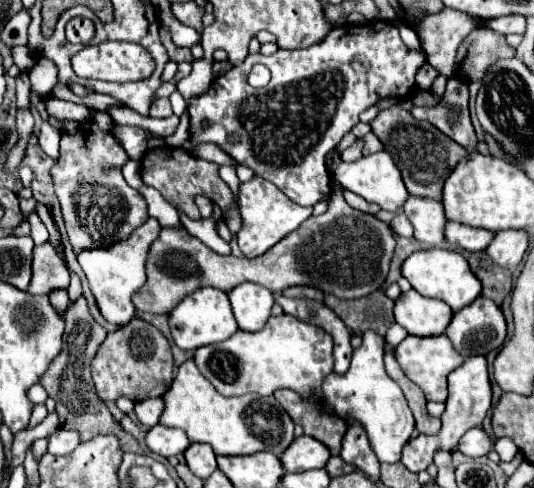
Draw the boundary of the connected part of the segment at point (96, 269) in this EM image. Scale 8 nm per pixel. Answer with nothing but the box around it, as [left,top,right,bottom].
[76,217,162,325]

